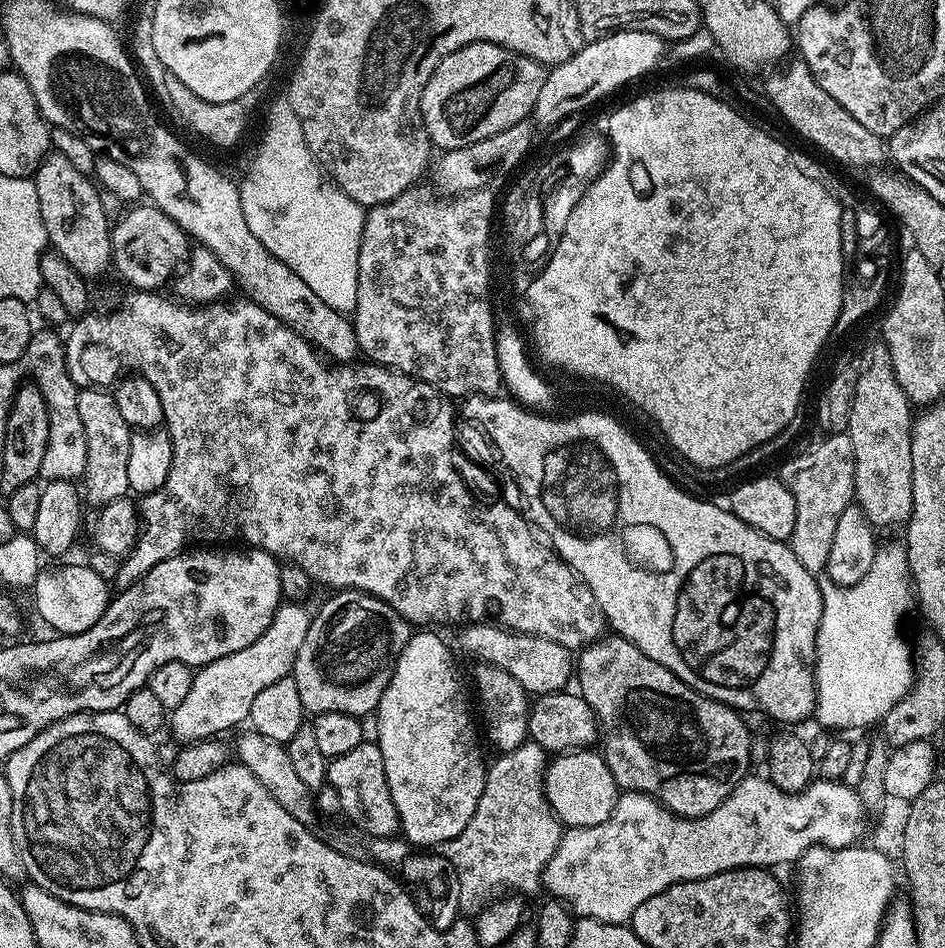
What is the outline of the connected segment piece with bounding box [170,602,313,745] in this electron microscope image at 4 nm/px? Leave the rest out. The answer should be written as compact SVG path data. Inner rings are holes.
M284 602L274 614L272 624L246 650L234 650L234 654L226 654L226 658L218 658L209 664L199 665L195 669L190 690L182 706L171 709L170 726L181 745L194 744L197 740L219 737L220 732L228 732L240 723L245 723L250 714L250 706L254 706L254 698L266 686L278 682L278 678L292 675L292 667L298 658L298 650L302 650L302 642L306 642L306 630L310 630L313 613L308 612L307 603Z

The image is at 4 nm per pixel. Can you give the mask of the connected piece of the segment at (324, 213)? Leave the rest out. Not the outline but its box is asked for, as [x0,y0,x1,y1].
[238,99,366,313]

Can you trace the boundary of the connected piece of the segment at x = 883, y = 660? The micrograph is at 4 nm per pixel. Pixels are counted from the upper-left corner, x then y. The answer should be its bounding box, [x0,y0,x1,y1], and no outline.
[814,543,916,728]

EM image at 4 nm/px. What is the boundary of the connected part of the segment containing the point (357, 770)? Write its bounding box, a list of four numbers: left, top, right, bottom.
[327,742,400,837]

